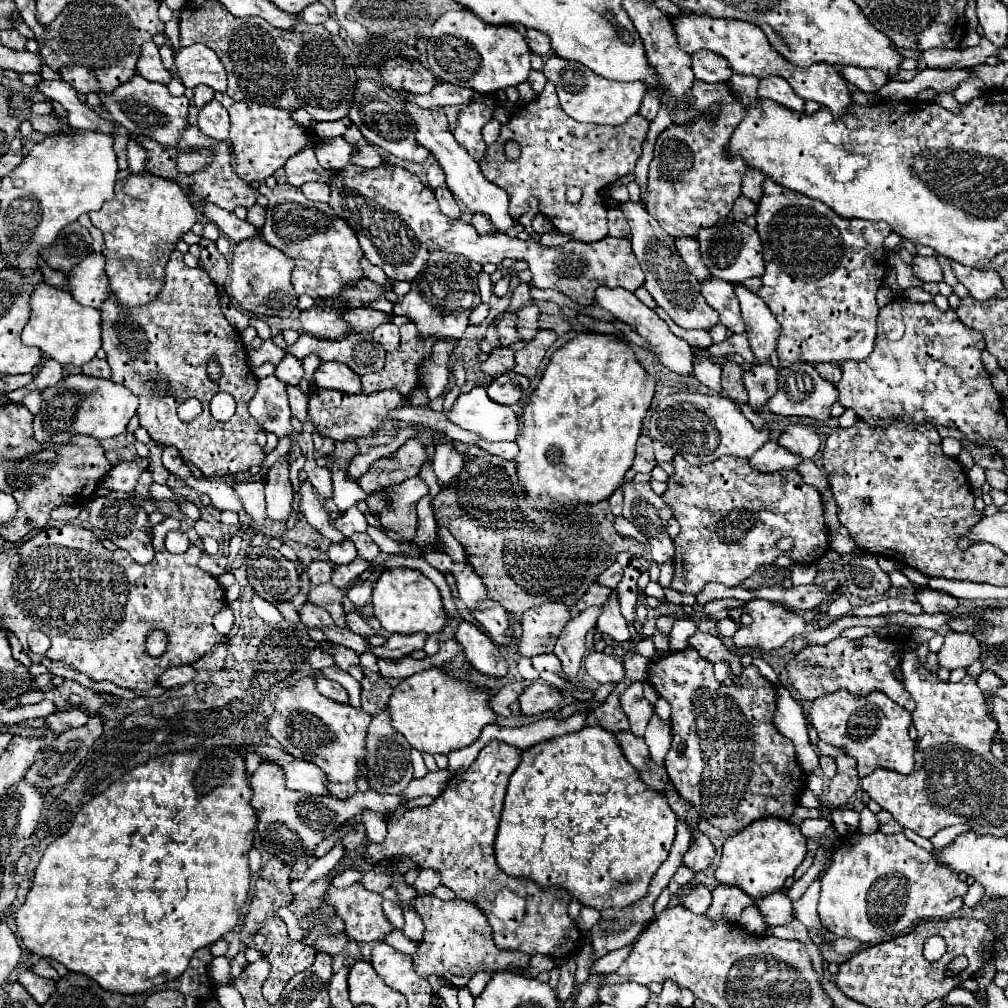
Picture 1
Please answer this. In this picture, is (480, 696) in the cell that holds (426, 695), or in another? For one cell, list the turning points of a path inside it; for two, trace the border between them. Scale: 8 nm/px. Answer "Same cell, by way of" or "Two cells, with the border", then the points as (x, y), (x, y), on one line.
Same cell, by way of (429, 698)

